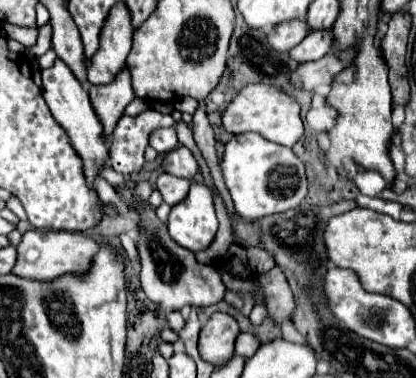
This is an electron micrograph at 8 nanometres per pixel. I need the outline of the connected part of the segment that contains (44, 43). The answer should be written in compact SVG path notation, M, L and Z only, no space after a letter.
M45 23L43 27L39 27L39 39L35 45L37 47L27 49L27 53L35 55L35 57L41 57L47 49L51 49L51 23Z

